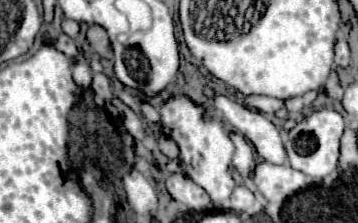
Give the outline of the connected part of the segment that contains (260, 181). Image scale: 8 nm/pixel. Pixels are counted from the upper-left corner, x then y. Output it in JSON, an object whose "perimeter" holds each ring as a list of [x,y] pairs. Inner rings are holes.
{"perimeter":[[[261,162],[255,168],[253,182],[269,202],[285,202],[289,196],[305,190],[311,184],[311,178],[293,170],[289,164],[277,166]]]}

